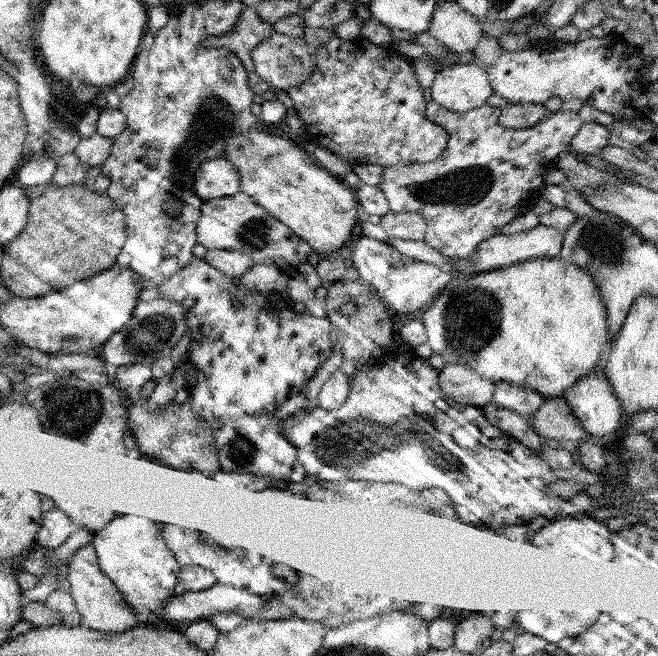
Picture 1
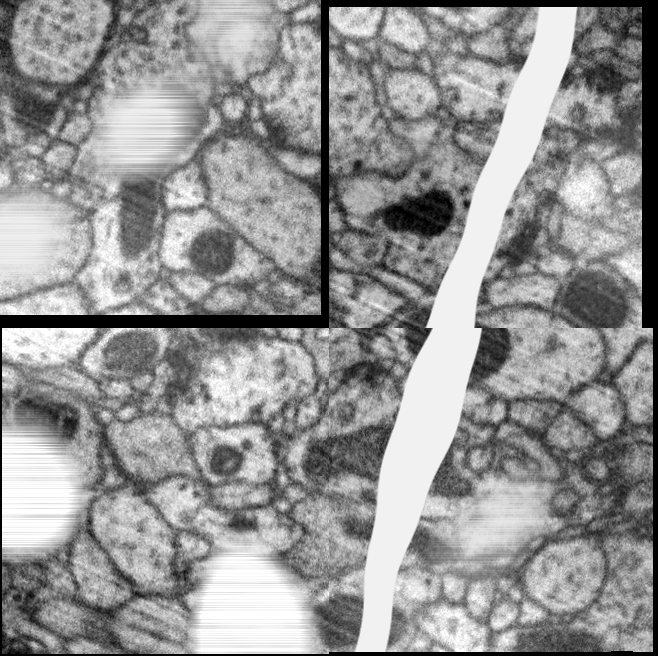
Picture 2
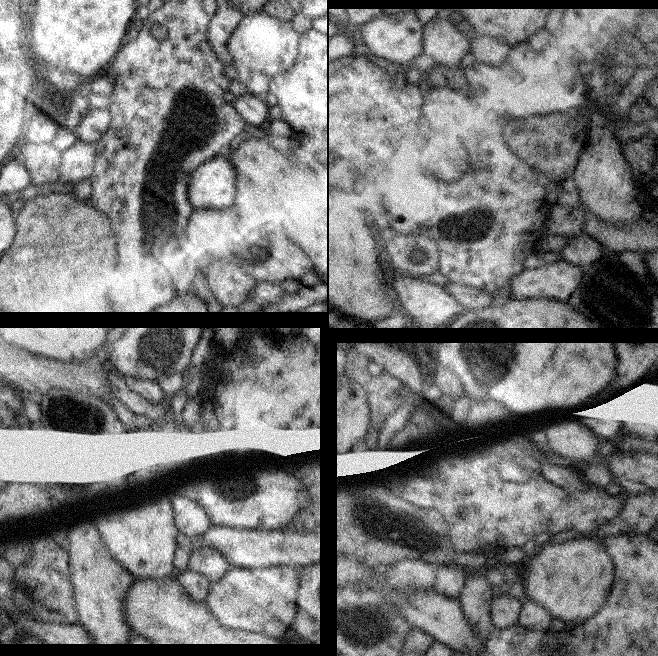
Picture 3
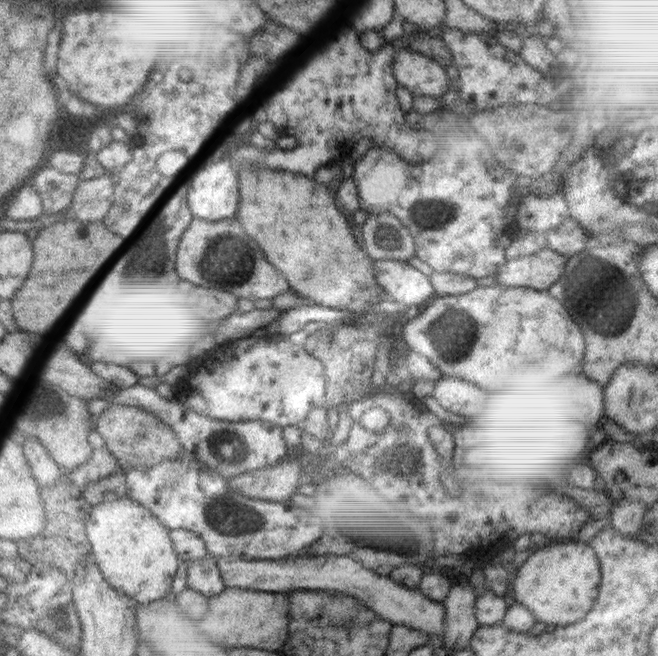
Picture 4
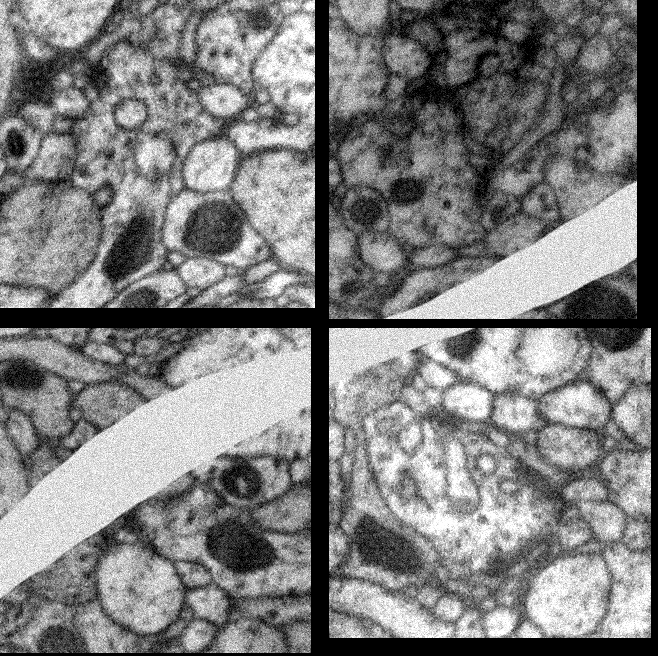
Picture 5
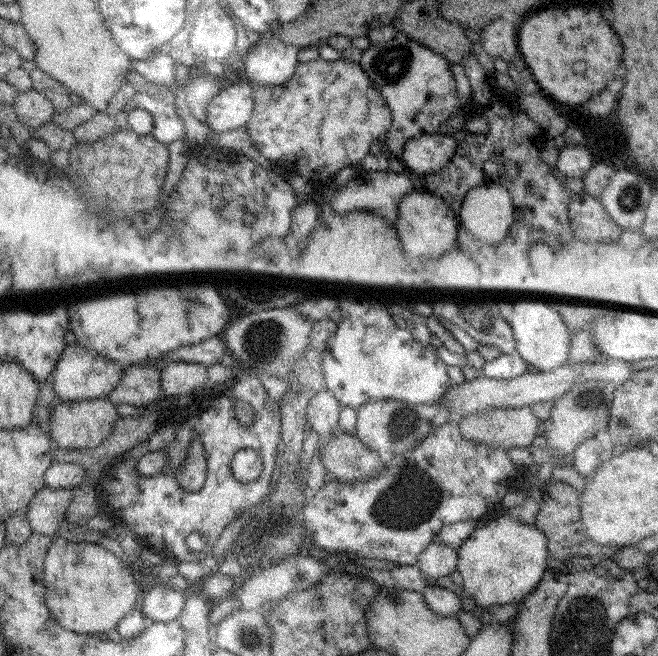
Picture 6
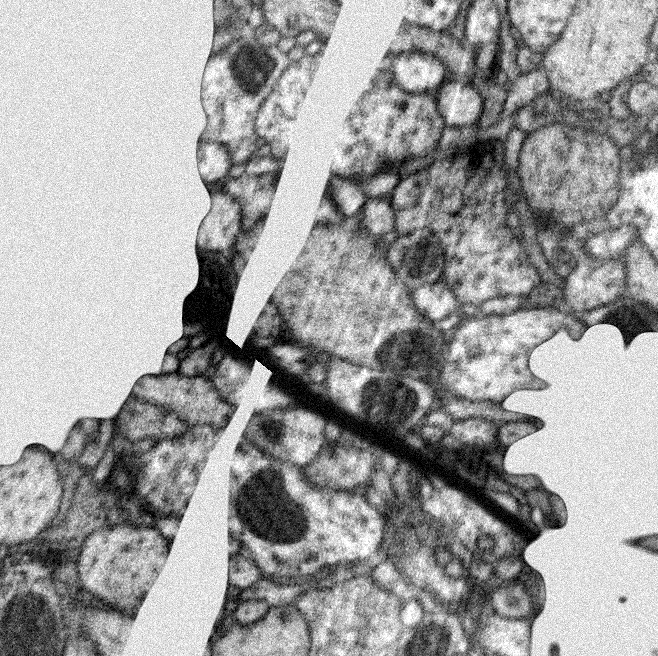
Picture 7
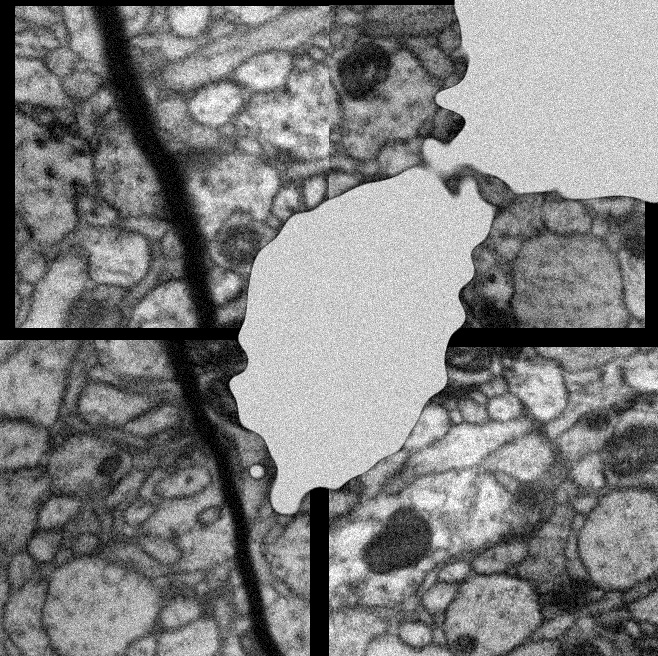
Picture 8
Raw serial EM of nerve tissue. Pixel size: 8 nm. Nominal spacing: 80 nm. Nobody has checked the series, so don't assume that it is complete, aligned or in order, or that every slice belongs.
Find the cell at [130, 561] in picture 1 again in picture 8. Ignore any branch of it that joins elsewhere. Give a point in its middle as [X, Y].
[492, 614]

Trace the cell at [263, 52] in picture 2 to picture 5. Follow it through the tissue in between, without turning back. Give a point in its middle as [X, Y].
[232, 36]

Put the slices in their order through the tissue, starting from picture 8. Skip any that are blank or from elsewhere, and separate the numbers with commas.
8, 7, 6, 5, 4, 3, 2, 1

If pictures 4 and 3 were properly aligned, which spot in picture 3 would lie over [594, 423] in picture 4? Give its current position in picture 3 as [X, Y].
[608, 432]

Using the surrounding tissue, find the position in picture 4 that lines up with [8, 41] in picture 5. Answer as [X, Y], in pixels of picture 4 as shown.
[46, 92]

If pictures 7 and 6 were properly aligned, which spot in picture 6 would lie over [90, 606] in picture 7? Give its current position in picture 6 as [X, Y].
[526, 614]

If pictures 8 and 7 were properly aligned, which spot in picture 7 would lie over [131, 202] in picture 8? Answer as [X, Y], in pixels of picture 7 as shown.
[593, 222]

